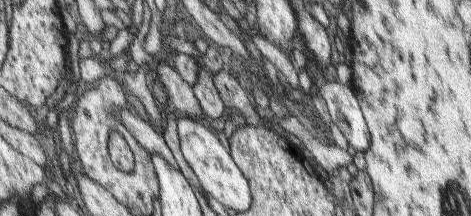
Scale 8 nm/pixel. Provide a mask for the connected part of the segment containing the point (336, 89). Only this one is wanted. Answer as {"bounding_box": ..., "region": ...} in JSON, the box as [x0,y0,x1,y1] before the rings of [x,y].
{"bounding_box":[312,72,369,153],"region":[[[320,72],[314,77],[314,84],[316,87],[312,92],[319,94],[323,101],[325,101],[327,115],[329,115],[331,123],[335,124],[337,129],[343,133],[343,137],[347,139],[347,143],[351,145],[353,149],[365,153],[367,147],[369,147],[369,131],[352,89],[347,87],[347,85],[343,85],[343,83],[339,83],[337,80],[328,82]]]}

